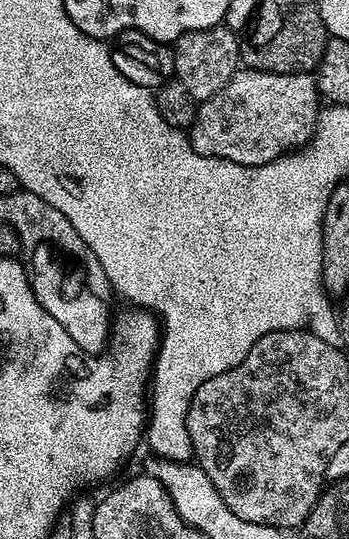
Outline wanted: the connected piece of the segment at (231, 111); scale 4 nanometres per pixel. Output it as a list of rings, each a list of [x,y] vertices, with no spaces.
[[[242,67],[219,94],[198,103],[187,135],[201,156],[214,156],[243,166],[263,166],[301,149],[312,138],[317,129],[317,100],[317,81],[310,73],[279,74]]]

